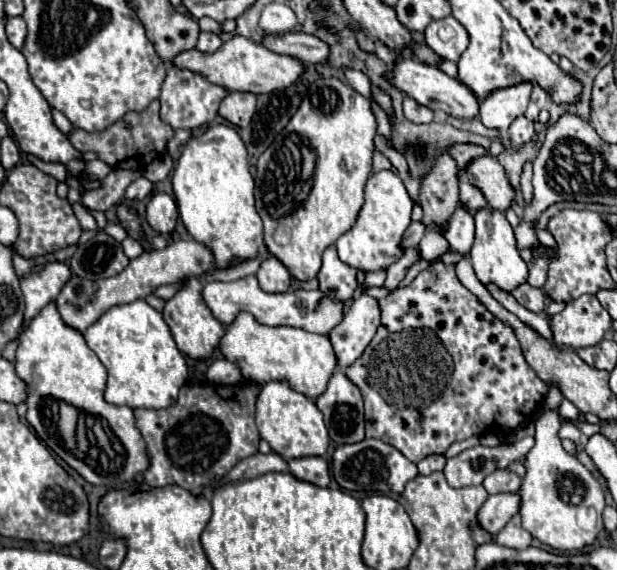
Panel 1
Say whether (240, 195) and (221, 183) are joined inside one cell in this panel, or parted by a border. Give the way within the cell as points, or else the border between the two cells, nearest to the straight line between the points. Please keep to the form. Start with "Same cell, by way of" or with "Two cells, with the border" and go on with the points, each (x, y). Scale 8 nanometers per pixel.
Same cell, by way of (233, 188)

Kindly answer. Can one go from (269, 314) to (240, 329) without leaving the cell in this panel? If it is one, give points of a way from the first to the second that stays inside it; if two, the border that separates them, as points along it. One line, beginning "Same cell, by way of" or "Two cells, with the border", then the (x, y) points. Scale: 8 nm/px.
Two cells, with the border (226, 327), (233, 323), (234, 319), (241, 312), (248, 312), (257, 322), (265, 326), (292, 326), (293, 328), (306, 330)

